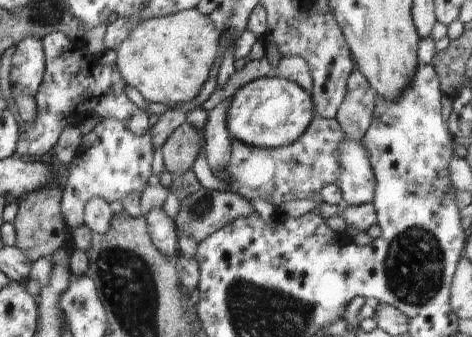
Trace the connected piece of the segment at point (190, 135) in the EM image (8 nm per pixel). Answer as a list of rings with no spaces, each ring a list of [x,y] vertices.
[[[185,121],[178,126],[160,148],[164,167],[173,176],[179,176],[192,168],[203,147],[201,130]]]

